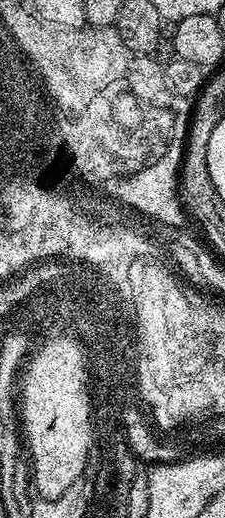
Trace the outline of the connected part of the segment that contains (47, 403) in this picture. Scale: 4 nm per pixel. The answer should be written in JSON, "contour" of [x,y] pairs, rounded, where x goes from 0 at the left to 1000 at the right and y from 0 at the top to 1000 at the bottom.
{"contour":[[[204,653],[191,662],[182,672],[169,674],[164,670],[142,680],[138,691],[102,708],[111,734],[98,730],[84,739],[84,817],[102,826],[102,855],[120,865],[120,878],[129,871],[133,882],[147,884],[147,940],[164,946],[160,954],[191,963],[258,963],[280,959],[280,952],[298,952],[298,944],[316,944],[333,927],[347,925],[360,894],[378,894],[378,863],[396,863],[396,824],[378,824],[378,739],[342,726],[342,718],[351,718],[351,680],[342,680],[342,670],[324,670],[324,662],[227,656],[218,653]]]}

